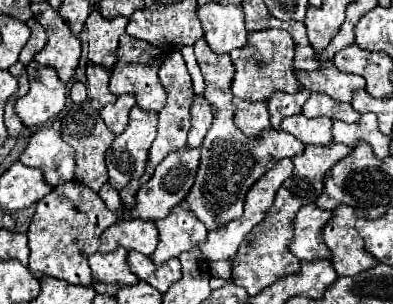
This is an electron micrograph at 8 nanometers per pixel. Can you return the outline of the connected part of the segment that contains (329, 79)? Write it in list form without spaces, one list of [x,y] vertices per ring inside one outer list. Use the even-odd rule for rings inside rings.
[[[320,67],[316,71],[296,71],[296,79],[308,91],[326,93],[336,101],[350,101],[356,89],[364,89],[366,81],[360,75],[342,73],[336,67]]]

